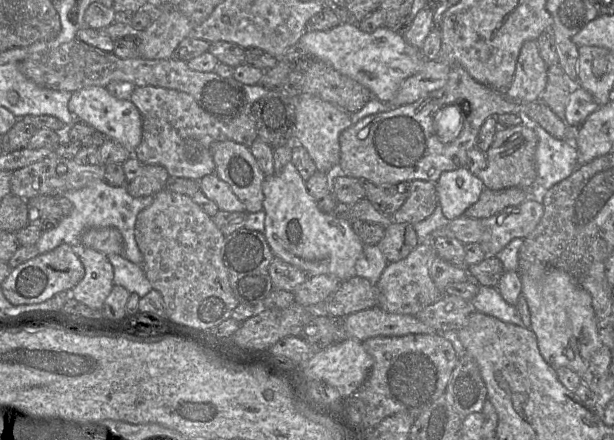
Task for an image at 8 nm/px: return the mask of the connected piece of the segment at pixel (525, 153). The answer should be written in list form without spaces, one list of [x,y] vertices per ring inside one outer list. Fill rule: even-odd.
[[[530,123],[515,127],[499,128],[491,147],[486,152],[487,166],[477,173],[486,189],[501,190],[520,187],[535,191],[537,169],[535,154],[538,137]]]

